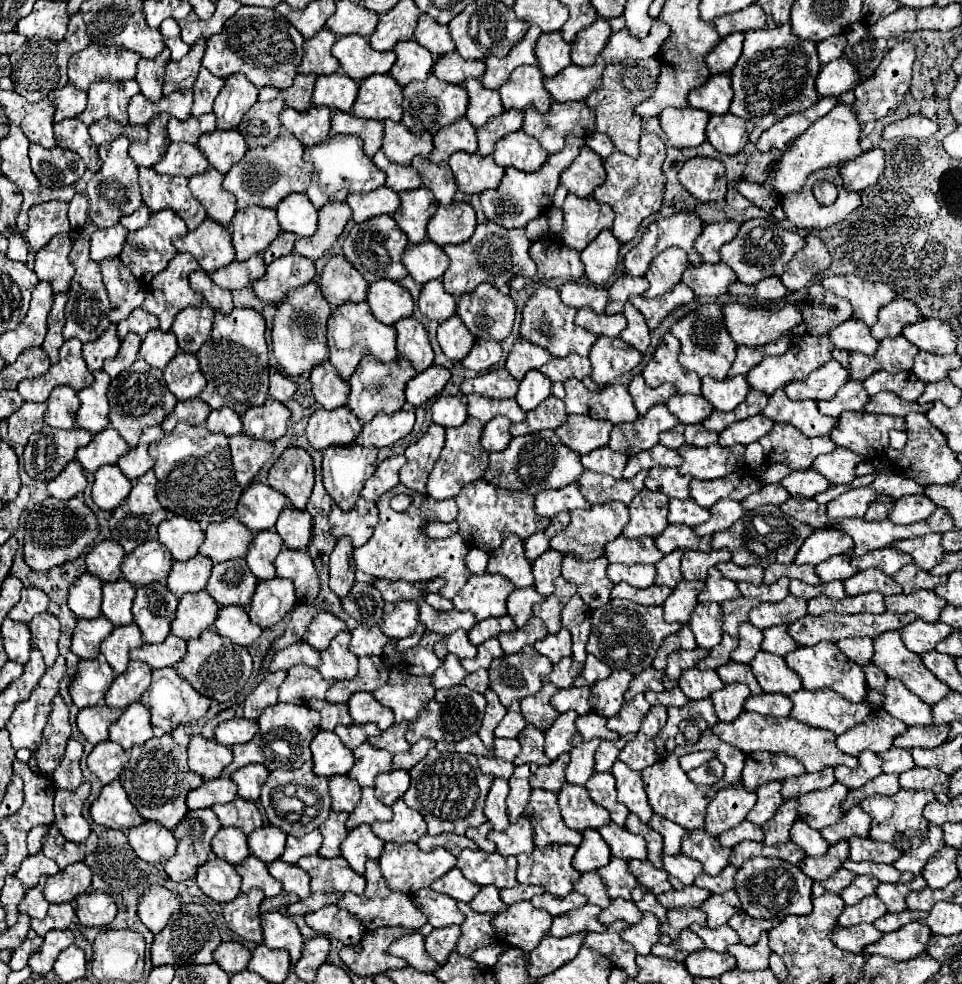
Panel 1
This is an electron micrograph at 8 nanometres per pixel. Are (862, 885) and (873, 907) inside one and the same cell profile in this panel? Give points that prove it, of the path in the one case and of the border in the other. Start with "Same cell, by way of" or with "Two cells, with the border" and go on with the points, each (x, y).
Two cells, with the border (845, 906), (856, 905), (856, 903), (859, 903), (862, 899), (868, 898), (868, 895), (875, 894)

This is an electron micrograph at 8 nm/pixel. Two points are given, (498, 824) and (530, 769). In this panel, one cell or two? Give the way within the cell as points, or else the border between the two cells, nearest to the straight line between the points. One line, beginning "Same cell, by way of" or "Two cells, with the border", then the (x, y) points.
Two cells, with the border (509, 780), (509, 795), (506, 799), (506, 813), (508, 814), (511, 823)

